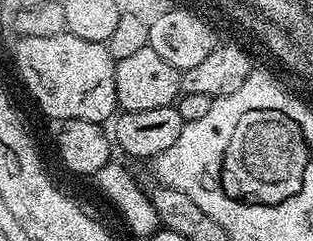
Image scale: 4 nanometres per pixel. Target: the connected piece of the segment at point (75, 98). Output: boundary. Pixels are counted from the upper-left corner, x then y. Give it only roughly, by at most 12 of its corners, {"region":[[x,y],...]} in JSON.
{"region":[[66,33],[19,45],[51,121],[106,124],[119,106],[106,43]]}

